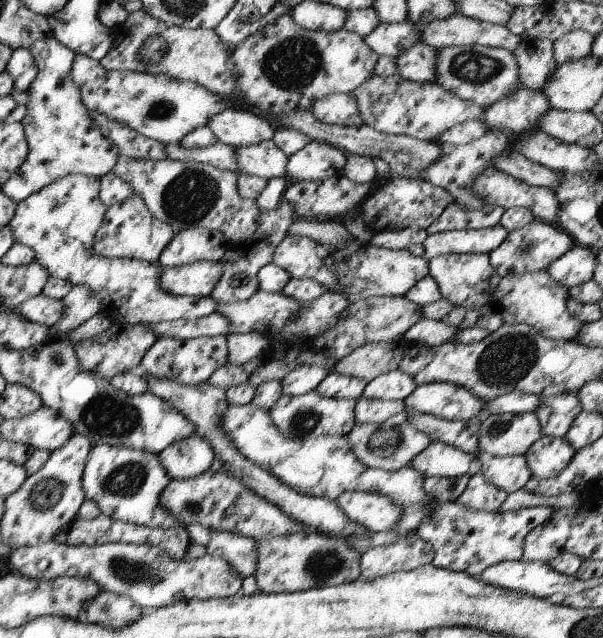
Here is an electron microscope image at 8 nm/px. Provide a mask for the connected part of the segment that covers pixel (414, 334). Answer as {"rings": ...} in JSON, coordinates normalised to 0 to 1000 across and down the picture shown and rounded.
{"rings":[[[716,500],[693,502],[665,528],[670,538],[701,538],[706,542],[726,544],[735,538],[753,536],[758,513],[736,509],[733,503]]]}

